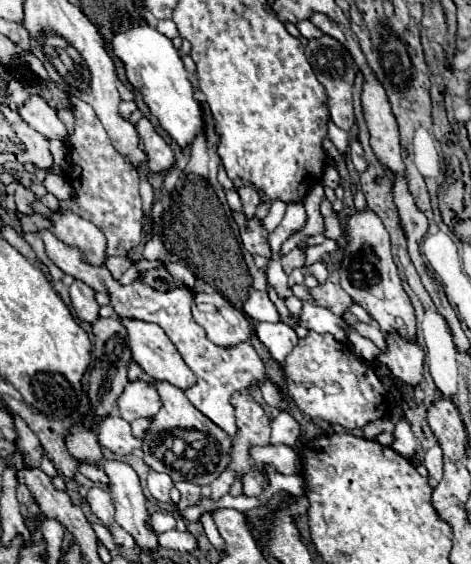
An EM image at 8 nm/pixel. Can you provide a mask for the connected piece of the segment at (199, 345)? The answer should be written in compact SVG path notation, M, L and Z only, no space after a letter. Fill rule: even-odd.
M45 228L45 230L39 230L37 234L45 242L45 252L53 264L57 264L65 274L71 274L73 278L87 282L95 292L107 292L111 296L111 306L115 308L117 316L143 318L145 322L155 322L163 328L167 328L165 316L169 316L169 340L177 346L179 354L183 356L187 366L197 376L197 384L185 392L187 398L199 412L203 412L209 420L213 420L221 430L225 430L229 436L235 436L239 428L235 422L235 410L231 404L231 396L235 392L249 392L249 388L253 384L261 386L267 380L265 364L259 358L259 354L255 352L255 348L251 344L243 344L243 346L227 350L227 348L213 344L207 338L205 330L193 320L193 314L191 314L193 292L189 288L181 286L181 288L171 288L167 292L161 292L161 290L155 290L153 286L147 286L145 282L141 282L141 278L135 278L127 286L119 284L119 280L113 278L107 268L97 268L97 266L91 266L89 262L85 262L79 248L67 246L51 230Z

